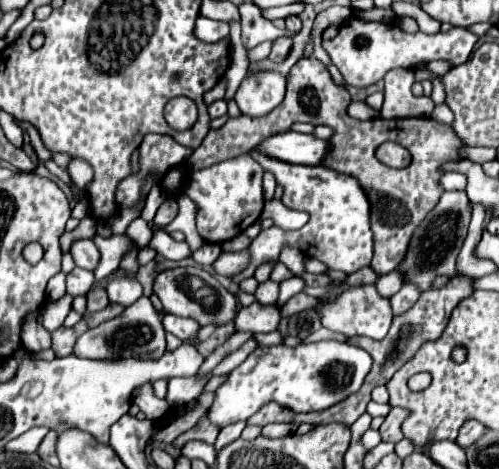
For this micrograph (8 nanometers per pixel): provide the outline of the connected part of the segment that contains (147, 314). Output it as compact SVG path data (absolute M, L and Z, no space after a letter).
M141 296L117 318L107 320L79 336L73 352L79 358L157 358L157 354L165 352L163 312L159 312L147 296Z

